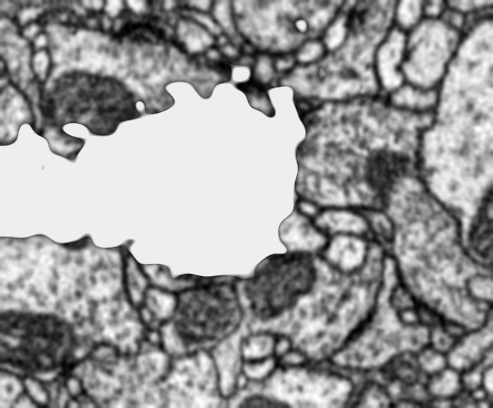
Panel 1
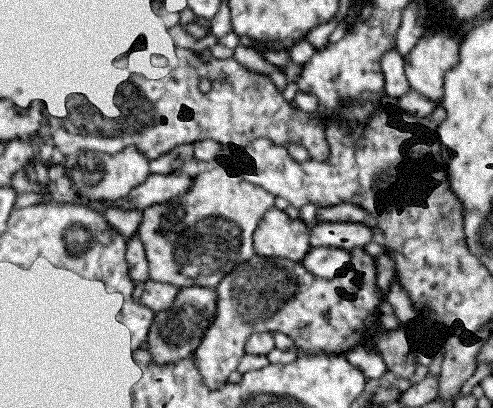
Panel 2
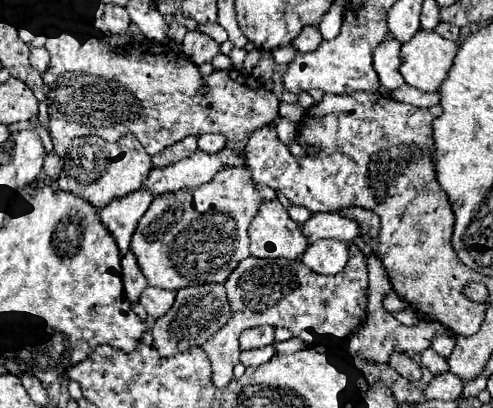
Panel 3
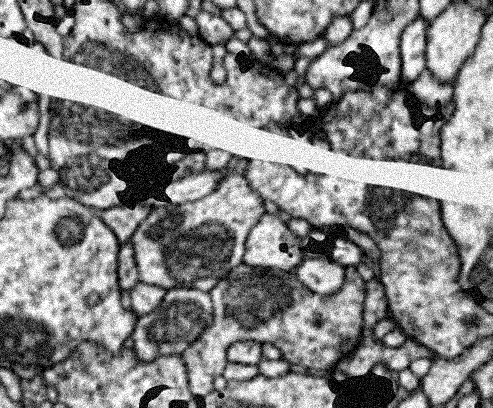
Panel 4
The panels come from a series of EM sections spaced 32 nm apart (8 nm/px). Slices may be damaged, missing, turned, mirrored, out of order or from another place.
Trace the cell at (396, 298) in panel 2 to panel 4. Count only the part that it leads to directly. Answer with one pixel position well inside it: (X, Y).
(397, 339)

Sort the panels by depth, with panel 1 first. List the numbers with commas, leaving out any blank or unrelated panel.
1, 3, 4, 2

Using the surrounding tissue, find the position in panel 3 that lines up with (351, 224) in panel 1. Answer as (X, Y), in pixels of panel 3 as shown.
(336, 229)

